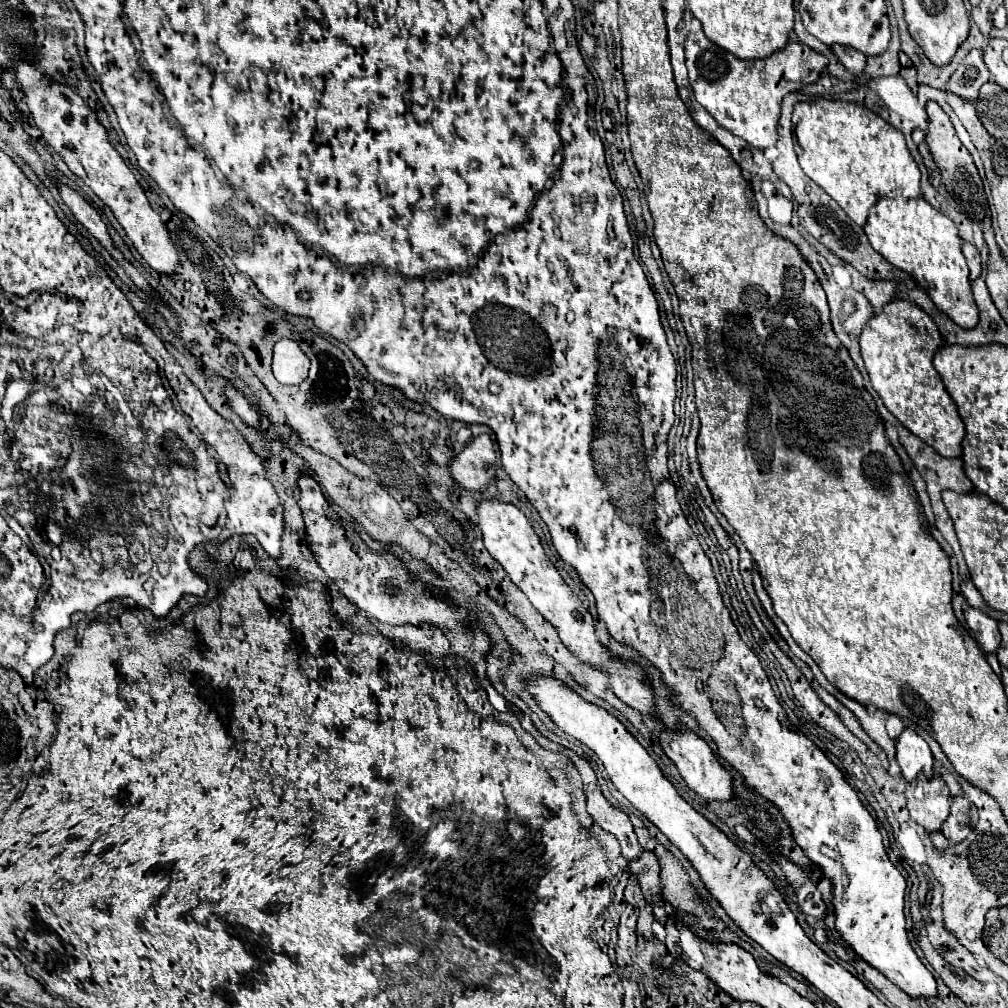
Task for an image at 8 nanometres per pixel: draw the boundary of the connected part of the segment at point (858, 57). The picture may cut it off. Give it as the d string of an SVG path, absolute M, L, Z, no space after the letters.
M833 44L831 50L833 50L833 54L839 58L839 62L841 62L851 74L859 76L859 74L865 70L865 60L867 60L867 58L865 58L863 52L857 52L857 50L853 50L853 48L849 48L849 46L843 46L843 44Z

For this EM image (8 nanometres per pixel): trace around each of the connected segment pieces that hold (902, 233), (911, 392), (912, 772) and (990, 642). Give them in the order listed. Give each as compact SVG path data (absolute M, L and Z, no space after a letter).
M881 198L871 208L869 220L863 226L871 246L893 266L909 272L921 288L927 290L935 306L961 328L975 328L979 322L977 304L971 294L969 270L961 254L961 238L951 218L935 210L927 200Z
M895 300L883 306L861 334L861 356L865 368L887 410L911 434L933 446L941 456L959 458L963 454L961 440L965 436L965 426L941 376L933 368L933 356L941 346L943 338L935 322L909 300Z
M905 728L901 736L895 740L897 744L897 762L905 780L915 780L919 774L931 776L933 774L933 756L927 742L913 730Z
M965 606L963 614L965 614L969 628L973 630L973 636L977 640L979 648L983 652L995 652L997 644L1001 642L1001 636L997 630L997 620L993 620L991 616L985 616L981 610L971 608L971 606Z

